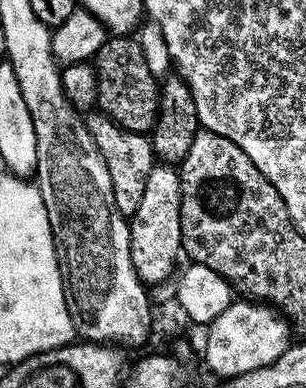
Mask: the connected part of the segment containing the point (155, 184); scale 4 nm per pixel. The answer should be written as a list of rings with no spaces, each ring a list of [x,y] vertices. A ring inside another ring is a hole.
[[[155,164],[151,168],[151,176],[145,178],[143,200],[139,200],[129,222],[129,247],[131,248],[131,264],[135,268],[137,279],[146,287],[156,288],[168,283],[174,277],[178,269],[177,257],[182,257],[183,254],[181,249],[181,176],[176,165]]]

